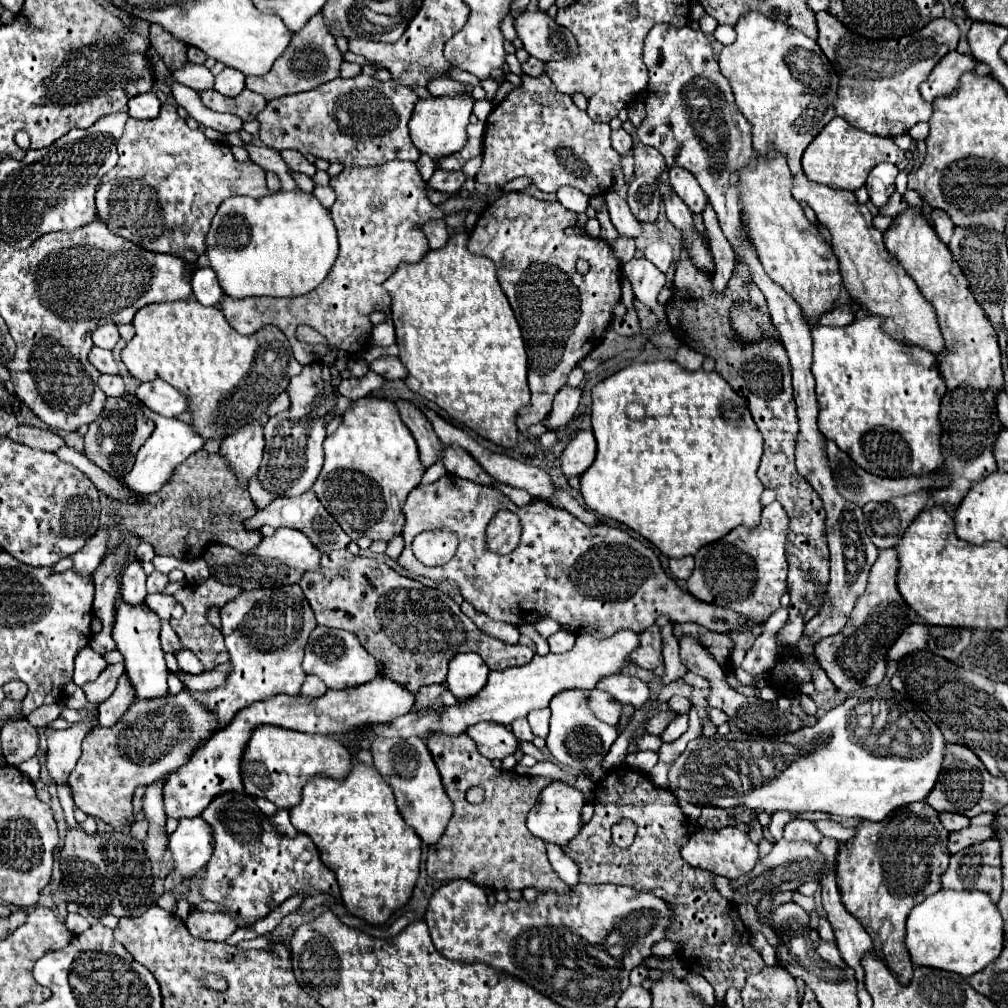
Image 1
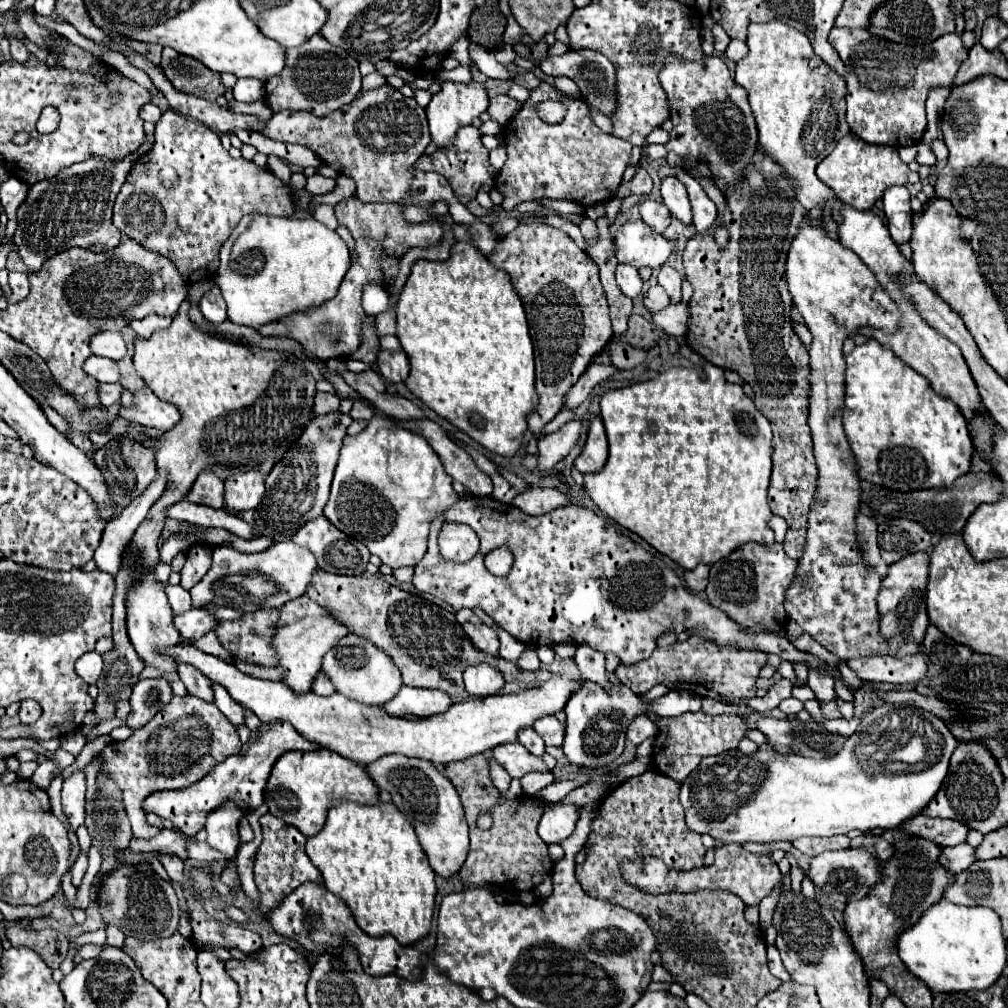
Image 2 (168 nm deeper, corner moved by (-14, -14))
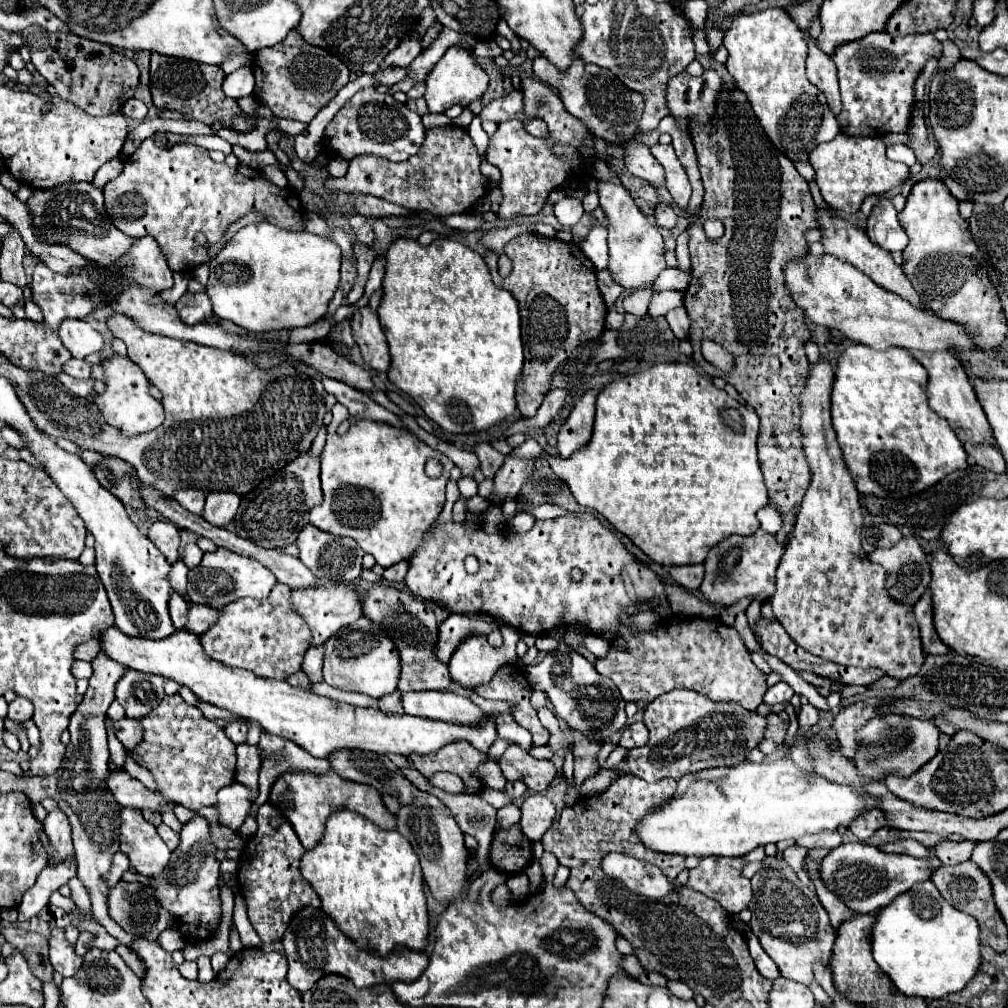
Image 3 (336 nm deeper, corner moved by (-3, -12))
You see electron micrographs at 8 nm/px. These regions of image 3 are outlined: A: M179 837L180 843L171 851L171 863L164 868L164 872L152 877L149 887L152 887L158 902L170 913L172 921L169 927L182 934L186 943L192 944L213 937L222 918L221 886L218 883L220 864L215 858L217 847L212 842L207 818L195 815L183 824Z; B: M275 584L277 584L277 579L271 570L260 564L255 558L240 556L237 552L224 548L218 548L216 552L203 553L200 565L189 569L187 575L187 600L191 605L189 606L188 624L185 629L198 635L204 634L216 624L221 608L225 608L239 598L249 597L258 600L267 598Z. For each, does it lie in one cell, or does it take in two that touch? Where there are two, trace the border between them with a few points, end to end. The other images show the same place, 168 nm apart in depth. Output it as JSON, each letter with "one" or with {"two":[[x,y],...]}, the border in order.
{"A":"one","B":{"two":[[191,604],[206,604],[220,610]]}}

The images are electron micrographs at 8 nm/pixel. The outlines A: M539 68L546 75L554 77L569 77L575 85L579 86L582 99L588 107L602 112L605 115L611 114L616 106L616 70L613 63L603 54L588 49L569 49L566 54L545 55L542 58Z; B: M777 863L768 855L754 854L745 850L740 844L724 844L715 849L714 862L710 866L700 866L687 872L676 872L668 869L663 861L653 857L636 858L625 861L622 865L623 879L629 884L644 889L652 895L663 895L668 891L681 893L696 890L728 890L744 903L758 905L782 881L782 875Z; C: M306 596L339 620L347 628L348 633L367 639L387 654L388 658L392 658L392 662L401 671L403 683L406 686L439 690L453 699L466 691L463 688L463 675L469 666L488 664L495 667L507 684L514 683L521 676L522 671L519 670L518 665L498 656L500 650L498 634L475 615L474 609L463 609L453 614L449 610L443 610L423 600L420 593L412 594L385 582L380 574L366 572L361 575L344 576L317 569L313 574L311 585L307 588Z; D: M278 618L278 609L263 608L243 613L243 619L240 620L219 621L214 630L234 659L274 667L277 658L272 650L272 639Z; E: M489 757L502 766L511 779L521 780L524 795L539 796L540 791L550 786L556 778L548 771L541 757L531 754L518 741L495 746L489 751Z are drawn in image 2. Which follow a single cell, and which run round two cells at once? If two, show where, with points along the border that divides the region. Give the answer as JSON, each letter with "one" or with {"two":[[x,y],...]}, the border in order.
{"A":"one","B":"one","C":{"two":[[456,614],[456,619],[472,643],[488,653],[497,655]]},"D":"one","E":{"two":[[548,771],[530,771],[520,779]]}}

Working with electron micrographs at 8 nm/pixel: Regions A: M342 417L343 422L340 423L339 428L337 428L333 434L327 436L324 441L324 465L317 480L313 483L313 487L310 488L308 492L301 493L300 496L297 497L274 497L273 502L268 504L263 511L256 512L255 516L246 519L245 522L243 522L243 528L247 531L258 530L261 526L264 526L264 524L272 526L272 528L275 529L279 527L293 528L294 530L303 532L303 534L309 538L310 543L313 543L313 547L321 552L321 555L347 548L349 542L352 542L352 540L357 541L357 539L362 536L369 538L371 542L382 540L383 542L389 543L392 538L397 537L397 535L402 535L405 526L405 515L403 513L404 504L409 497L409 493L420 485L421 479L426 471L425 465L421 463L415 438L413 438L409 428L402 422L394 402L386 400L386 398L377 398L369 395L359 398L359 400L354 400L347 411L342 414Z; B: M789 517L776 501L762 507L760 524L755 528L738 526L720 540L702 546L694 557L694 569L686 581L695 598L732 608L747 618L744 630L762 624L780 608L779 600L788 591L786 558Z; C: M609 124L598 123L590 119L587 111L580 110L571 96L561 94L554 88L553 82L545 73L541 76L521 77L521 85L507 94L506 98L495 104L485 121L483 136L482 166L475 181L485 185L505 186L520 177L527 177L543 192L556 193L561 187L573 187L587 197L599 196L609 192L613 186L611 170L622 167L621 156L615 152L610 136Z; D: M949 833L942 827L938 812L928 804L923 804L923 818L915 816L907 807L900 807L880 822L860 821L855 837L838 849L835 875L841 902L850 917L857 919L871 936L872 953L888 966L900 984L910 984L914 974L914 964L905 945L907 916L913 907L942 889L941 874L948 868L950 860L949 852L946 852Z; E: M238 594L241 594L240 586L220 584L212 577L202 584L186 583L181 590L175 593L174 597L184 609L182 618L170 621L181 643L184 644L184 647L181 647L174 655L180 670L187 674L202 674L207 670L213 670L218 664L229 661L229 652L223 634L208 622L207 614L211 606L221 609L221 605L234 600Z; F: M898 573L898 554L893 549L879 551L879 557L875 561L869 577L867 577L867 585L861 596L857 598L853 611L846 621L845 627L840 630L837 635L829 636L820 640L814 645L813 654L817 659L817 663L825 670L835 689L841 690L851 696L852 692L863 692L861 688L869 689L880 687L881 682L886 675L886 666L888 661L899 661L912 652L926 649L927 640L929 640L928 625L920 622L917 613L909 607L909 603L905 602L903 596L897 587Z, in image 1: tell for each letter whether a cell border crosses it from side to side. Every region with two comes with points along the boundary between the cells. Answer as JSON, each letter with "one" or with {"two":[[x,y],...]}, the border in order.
{"A":{"two":[[310,488],[324,509],[352,539]]},"B":"one","C":"one","D":"one","E":{"two":[[184,647],[189,648],[195,654],[206,670]]},"F":{"two":[[919,622],[911,623],[892,642],[886,652],[888,660]]}}

